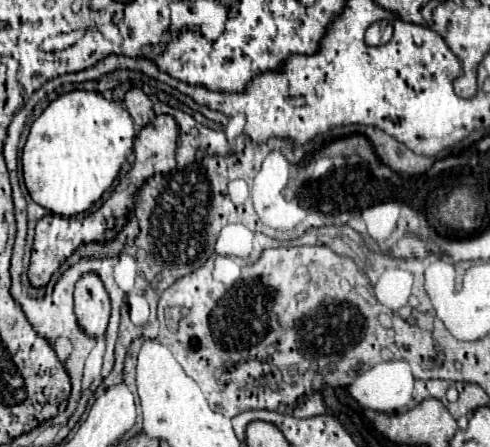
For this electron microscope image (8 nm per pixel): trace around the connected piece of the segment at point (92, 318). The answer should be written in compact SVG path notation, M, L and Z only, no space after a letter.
M86 274L78 280L74 290L74 312L84 334L92 338L104 338L110 318L110 300L98 276Z

